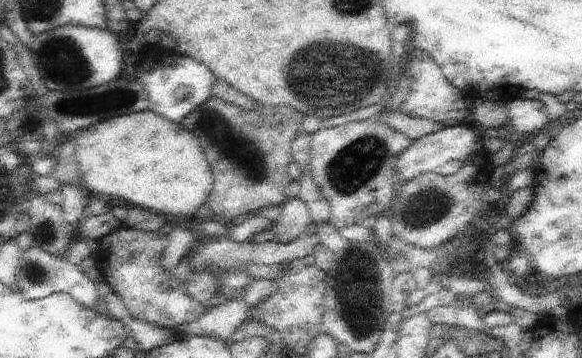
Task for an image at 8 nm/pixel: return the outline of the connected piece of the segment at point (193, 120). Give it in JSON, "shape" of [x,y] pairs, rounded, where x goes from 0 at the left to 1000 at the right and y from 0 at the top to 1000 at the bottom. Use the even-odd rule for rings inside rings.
{"shape":[[[364,268],[311,338],[314,352],[340,385],[366,478],[366,528],[354,561],[364,584],[364,609],[402,612],[430,589],[447,592],[460,578],[490,567],[497,553],[495,522],[505,511],[505,500],[495,483],[495,461],[503,453],[500,405],[519,358],[522,335],[524,321],[498,296],[467,299],[447,291],[431,310],[405,299],[375,268]]]}

